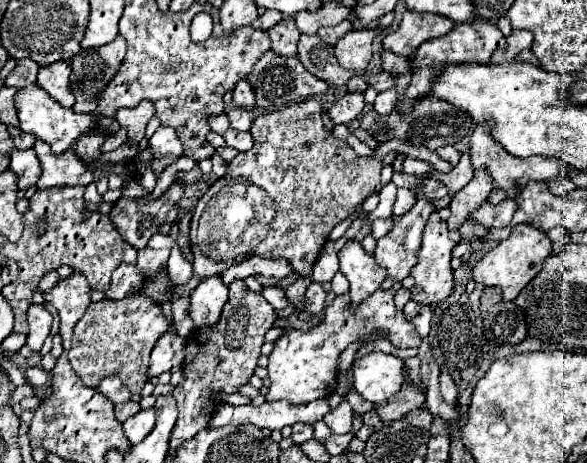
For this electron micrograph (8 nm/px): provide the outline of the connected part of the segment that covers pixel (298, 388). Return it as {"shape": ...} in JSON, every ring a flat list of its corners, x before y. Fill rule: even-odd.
{"shape":[[376,290,358,306,350,308,348,294,340,294,332,300,330,306,324,308,322,320,316,328,298,330,292,326,284,328,284,334,274,342,274,350,268,362,268,378,270,388,266,394,266,402,288,400,290,404,304,404,318,398,326,398,336,390,336,360,340,352,374,330,384,330,388,340,396,348,418,348,420,336,414,326,404,318,402,312,394,308,394,292,392,290]]}

